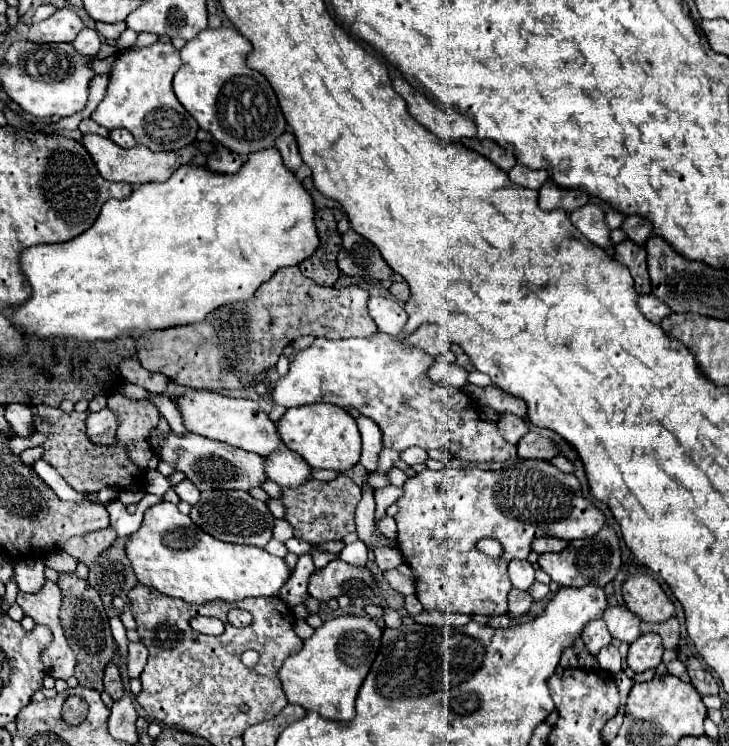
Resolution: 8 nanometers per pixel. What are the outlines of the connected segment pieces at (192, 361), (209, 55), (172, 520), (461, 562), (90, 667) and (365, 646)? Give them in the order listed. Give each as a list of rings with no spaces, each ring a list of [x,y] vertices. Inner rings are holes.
[[[284,267],[252,299],[224,305],[202,323],[154,331],[152,335],[134,335],[136,357],[148,371],[160,371],[192,389],[242,389],[254,375],[276,365],[282,349],[300,335],[346,339],[376,333],[378,327],[368,315],[366,301],[368,293],[358,285],[344,289],[320,287],[306,279],[298,267]]]
[[[220,27],[220,29],[204,29],[196,35],[196,39],[188,41],[180,49],[182,65],[174,75],[174,93],[182,107],[198,121],[200,129],[212,133],[212,137],[224,145],[226,149],[246,157],[250,153],[274,147],[276,139],[286,133],[286,119],[280,111],[278,99],[266,81],[266,77],[258,71],[246,67],[246,55],[252,51],[252,43],[242,37],[236,29]]]
[[[166,501],[144,513],[142,527],[130,535],[126,551],[142,585],[194,605],[218,599],[234,603],[244,597],[274,597],[292,575],[292,569],[282,557],[270,555],[260,547],[218,541],[194,525],[188,515],[182,515],[176,505]]]
[[[520,459],[510,467],[498,471],[482,471],[476,467],[454,469],[444,467],[442,471],[422,471],[404,483],[404,495],[396,501],[400,511],[396,513],[398,525],[398,549],[406,563],[416,573],[416,597],[426,611],[438,609],[444,613],[464,615],[486,615],[498,617],[508,615],[508,561],[526,559],[530,555],[530,543],[536,537],[560,537],[564,541],[584,539],[596,535],[606,523],[604,513],[582,495],[580,481],[576,475],[562,473],[550,461],[526,461]],[[482,537],[498,539],[504,547],[500,559],[488,557],[476,549],[476,541]]]
[[[60,573],[60,591],[62,591],[62,611],[60,611],[60,621],[66,631],[68,643],[72,651],[76,653],[78,665],[76,665],[76,679],[80,681],[82,687],[102,691],[102,675],[106,663],[114,655],[114,639],[110,633],[108,625],[108,615],[104,613],[100,595],[88,585],[88,581],[78,579],[76,575]]]
[[[350,615],[324,621],[314,635],[304,641],[302,651],[290,655],[278,669],[288,703],[298,703],[308,711],[316,711],[324,719],[350,721],[356,715],[354,701],[358,689],[378,655],[380,641],[382,627],[378,627],[370,617]]]

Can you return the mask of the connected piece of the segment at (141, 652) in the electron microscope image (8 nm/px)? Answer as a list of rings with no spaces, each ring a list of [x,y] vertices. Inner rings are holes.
[[[134,641],[128,645],[128,673],[130,677],[140,677],[144,665],[148,659],[148,649],[144,647],[144,643]]]

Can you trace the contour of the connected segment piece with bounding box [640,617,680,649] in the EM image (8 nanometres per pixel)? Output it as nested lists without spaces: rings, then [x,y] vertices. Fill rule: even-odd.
[[[670,617],[664,623],[642,623],[640,625],[642,633],[658,633],[664,641],[666,649],[678,649],[678,639],[680,639],[680,631],[678,631],[678,619]]]

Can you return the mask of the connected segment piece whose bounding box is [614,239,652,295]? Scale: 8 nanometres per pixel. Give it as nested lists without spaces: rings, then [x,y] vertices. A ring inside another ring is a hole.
[[[626,239],[616,245],[614,259],[618,259],[620,263],[624,263],[630,269],[630,273],[634,277],[634,287],[640,295],[648,295],[652,291],[648,267],[646,267],[646,249],[642,245],[636,245],[630,239]]]

